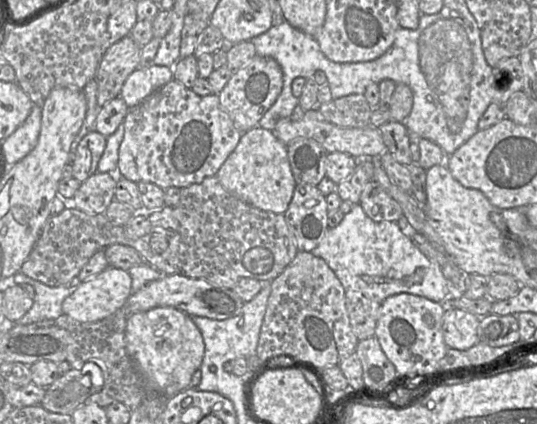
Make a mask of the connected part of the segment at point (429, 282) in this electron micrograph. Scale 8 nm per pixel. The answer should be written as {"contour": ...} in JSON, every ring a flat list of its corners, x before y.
{"contour":[[359,204,353,205,352,210,344,215,339,225,329,228,321,242,311,252,327,263,345,290,360,292,378,303,382,303,390,296,408,293,446,306,449,297,453,295,453,290,439,265,426,257,413,244,403,224,389,221,375,222,365,214]]}

